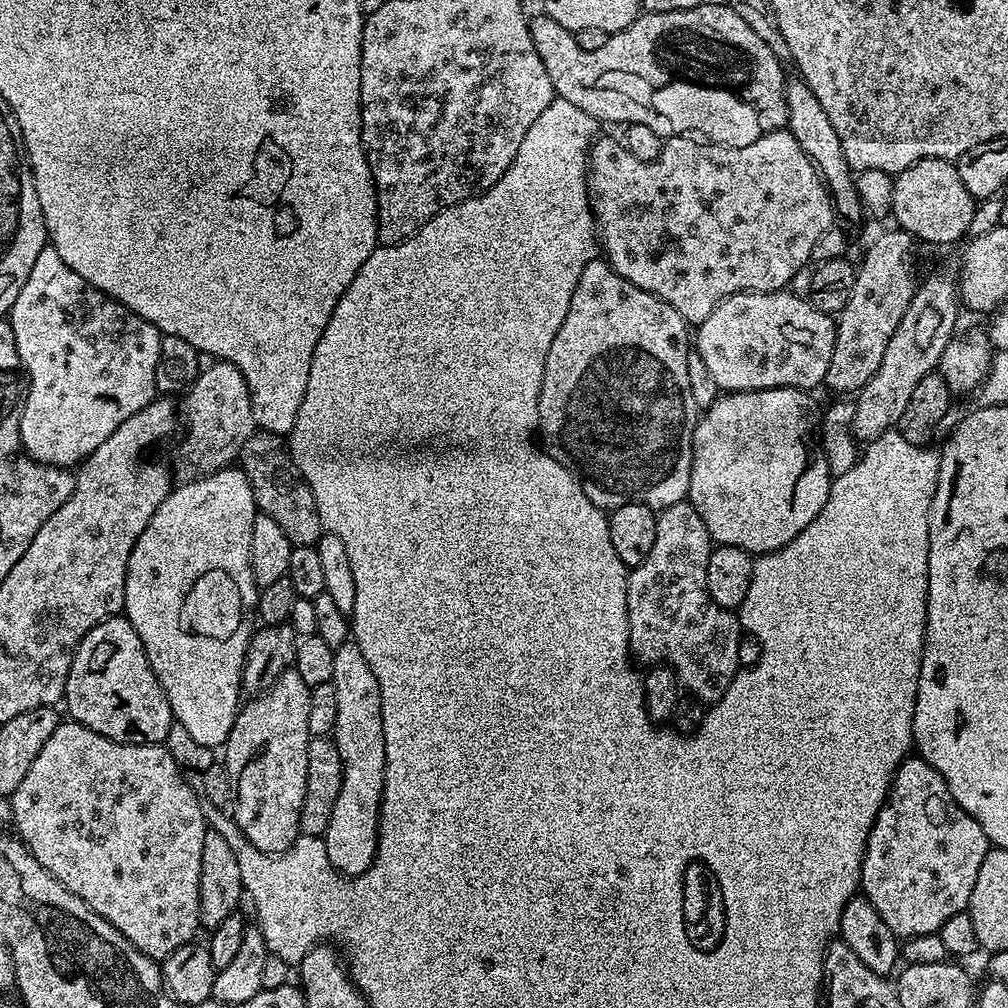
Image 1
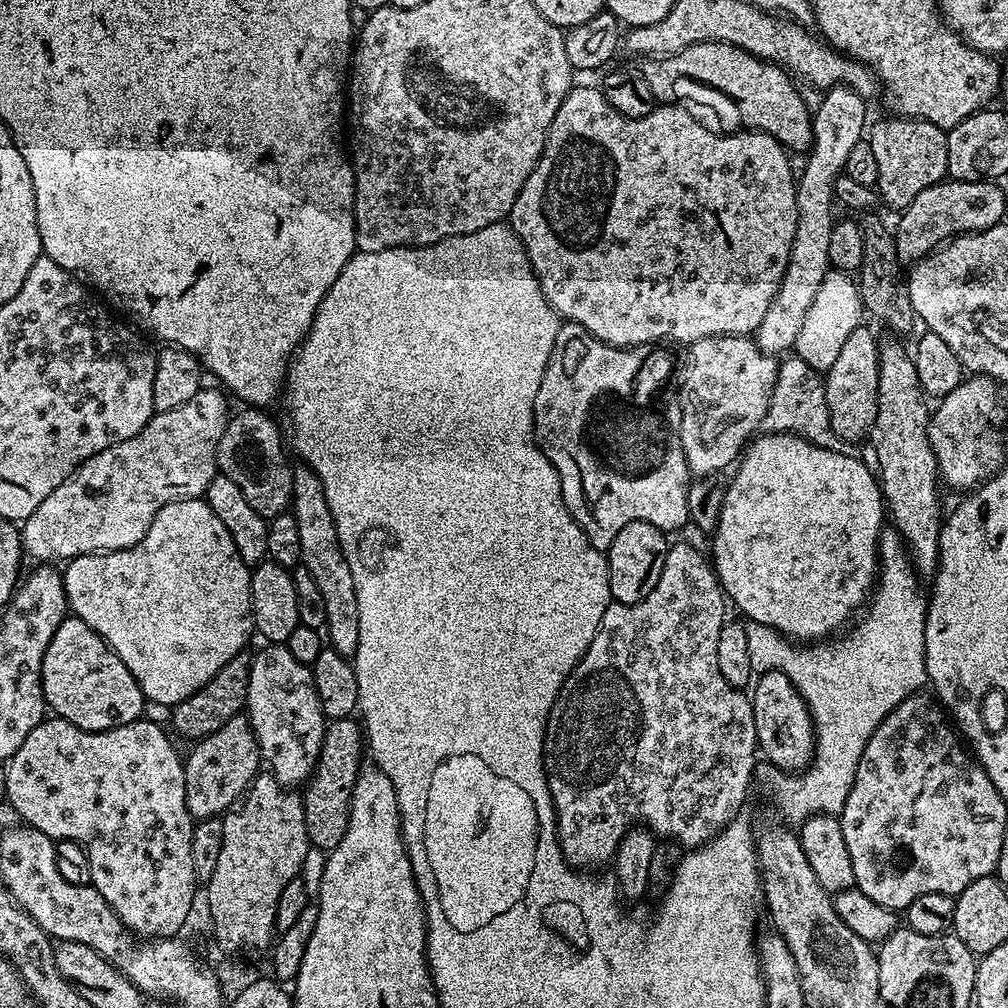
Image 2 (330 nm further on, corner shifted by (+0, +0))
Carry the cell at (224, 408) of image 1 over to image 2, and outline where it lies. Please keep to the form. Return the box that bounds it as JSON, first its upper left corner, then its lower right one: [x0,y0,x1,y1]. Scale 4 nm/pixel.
[20,387,230,562]

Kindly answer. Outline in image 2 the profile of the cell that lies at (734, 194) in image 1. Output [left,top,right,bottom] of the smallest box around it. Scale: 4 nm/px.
[510,87,798,348]

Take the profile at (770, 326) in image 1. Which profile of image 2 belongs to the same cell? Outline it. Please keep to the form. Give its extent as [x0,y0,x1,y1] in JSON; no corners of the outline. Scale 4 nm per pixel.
[678,335,778,478]

